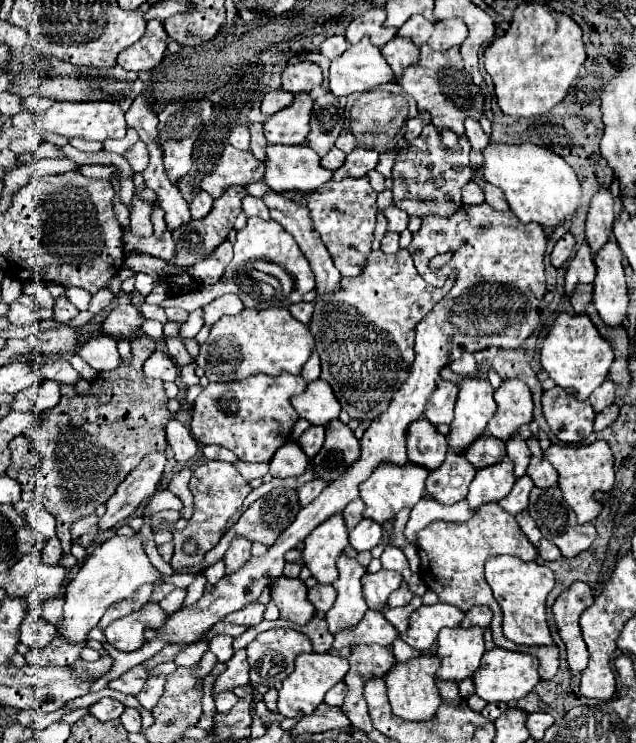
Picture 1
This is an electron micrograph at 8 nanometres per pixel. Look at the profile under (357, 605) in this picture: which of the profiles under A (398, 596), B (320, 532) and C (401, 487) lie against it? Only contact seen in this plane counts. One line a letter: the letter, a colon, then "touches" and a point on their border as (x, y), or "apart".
A: apart
B: touches (336, 568)
C: apart

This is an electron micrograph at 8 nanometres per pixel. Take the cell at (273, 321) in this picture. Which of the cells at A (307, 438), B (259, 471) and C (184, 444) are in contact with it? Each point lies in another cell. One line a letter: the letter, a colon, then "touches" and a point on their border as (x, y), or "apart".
A: apart
B: apart
C: apart

